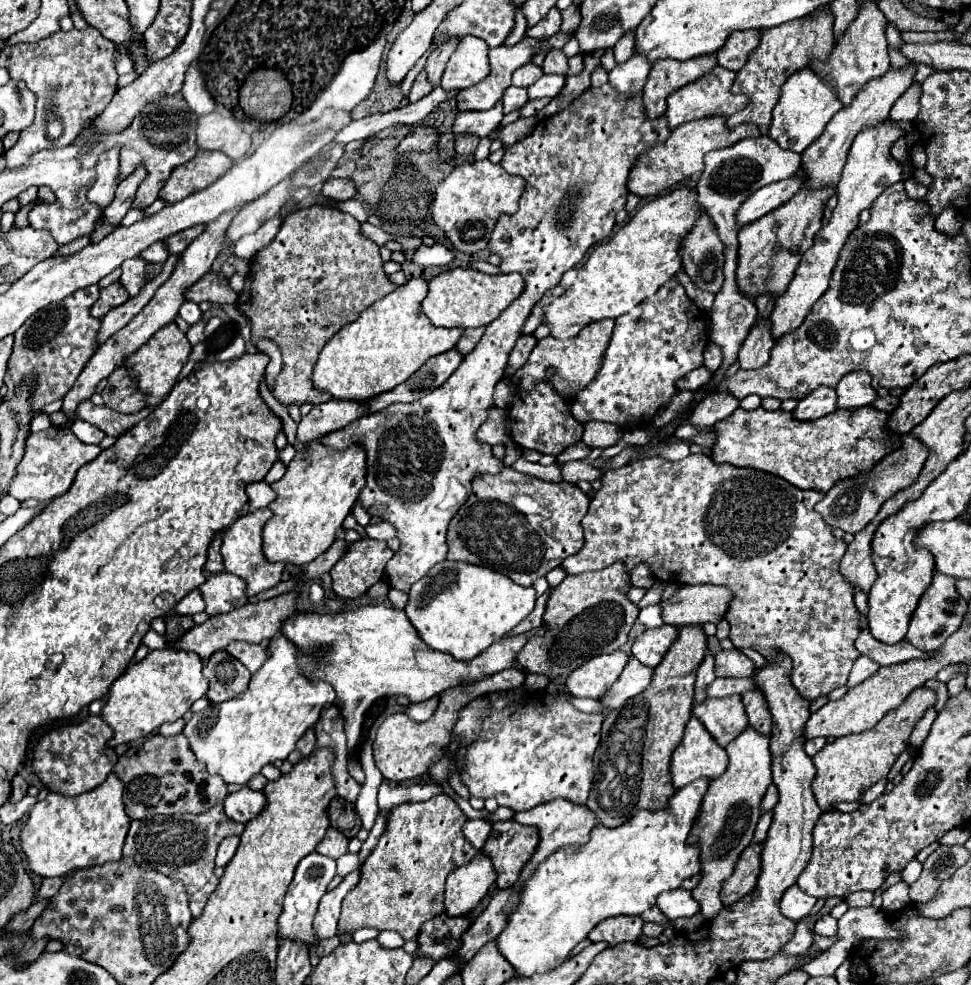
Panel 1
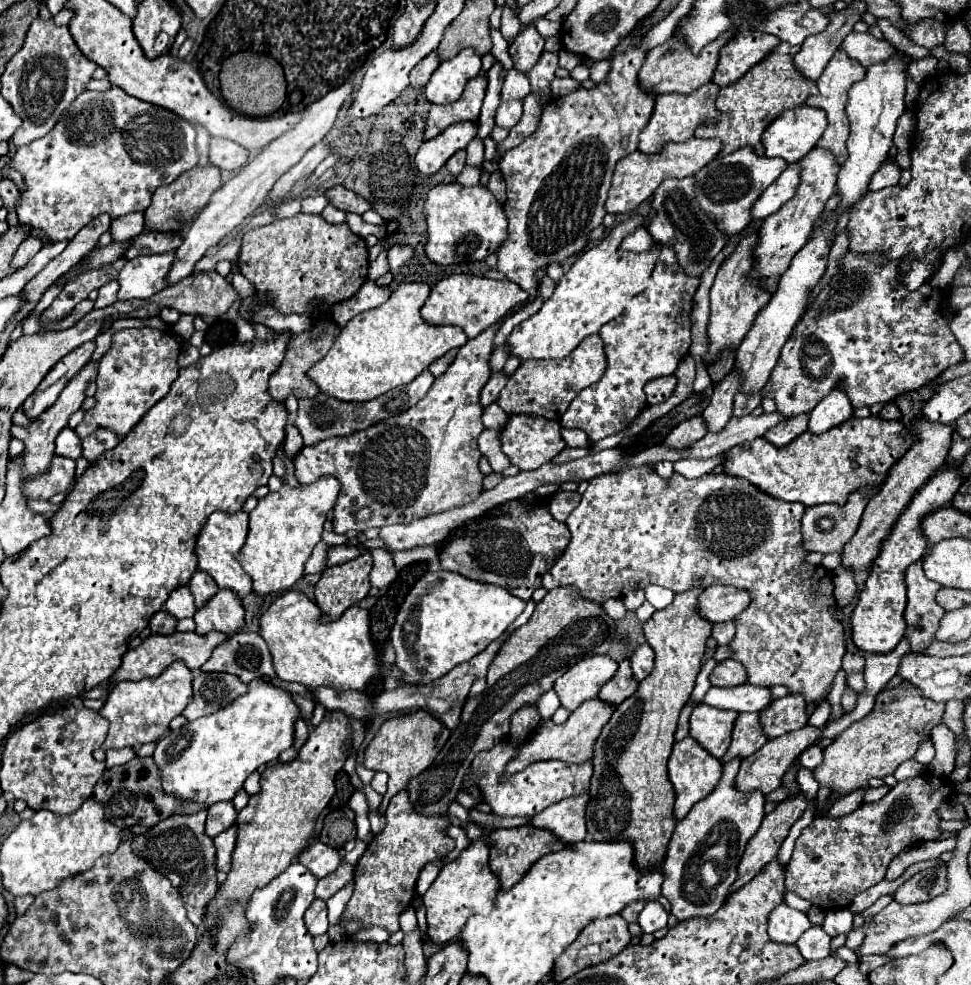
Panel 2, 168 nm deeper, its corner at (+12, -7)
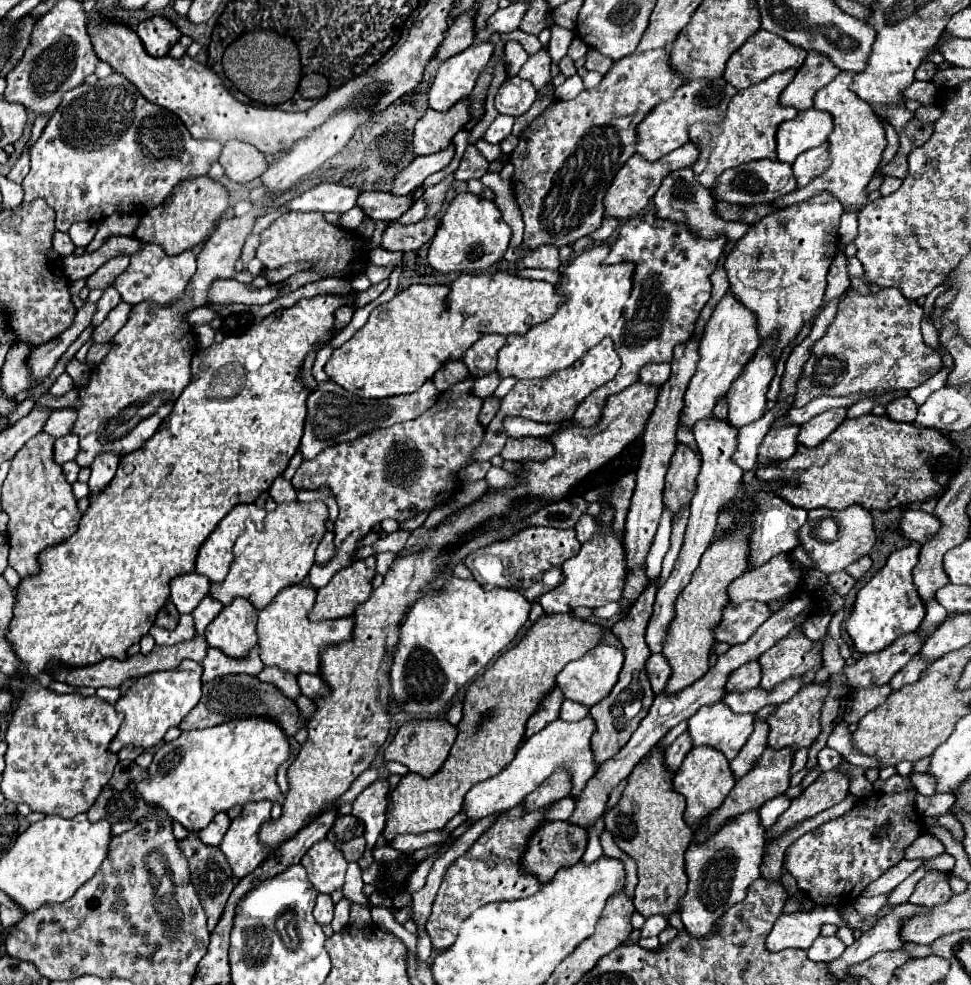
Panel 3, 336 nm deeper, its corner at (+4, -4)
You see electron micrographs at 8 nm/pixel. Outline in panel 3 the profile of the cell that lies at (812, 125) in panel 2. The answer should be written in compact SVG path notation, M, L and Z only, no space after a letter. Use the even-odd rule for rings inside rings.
M815 108L803 110L799 116L779 126L777 158L789 164L795 162L795 158L805 150L827 142L831 128L833 128L833 118L829 116L829 112L821 112Z

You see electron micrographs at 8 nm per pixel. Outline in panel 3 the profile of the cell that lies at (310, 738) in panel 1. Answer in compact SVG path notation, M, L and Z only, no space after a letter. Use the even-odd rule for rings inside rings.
M229 674L229 676L221 676L221 678L215 678L215 680L203 684L201 700L185 716L185 720L179 724L179 728L181 730L209 728L215 724L223 724L223 722L229 722L235 718L249 718L249 716L269 716L273 720L279 720L281 728L289 736L295 736L307 722L299 714L297 704L293 700L289 700L287 696L283 696L283 692L279 692L279 688L275 688L273 684L261 682L261 680L257 680L257 676L249 676L249 674Z

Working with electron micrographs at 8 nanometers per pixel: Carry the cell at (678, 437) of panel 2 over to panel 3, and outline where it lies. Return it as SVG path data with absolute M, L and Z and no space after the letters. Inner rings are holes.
M679 442L665 476L665 504L675 514L695 494L695 478L699 474L699 452Z

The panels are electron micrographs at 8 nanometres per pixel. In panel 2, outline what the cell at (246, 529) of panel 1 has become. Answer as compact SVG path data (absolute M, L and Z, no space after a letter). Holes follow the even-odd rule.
M245 511L213 513L207 519L201 533L197 535L197 545L195 545L195 555L199 561L197 569L211 575L221 589L227 587L227 589L235 591L241 599L251 593L251 577L247 577L245 571L239 567L235 553L239 553L239 549L243 547L243 543L247 539L247 523L249 523L249 515Z

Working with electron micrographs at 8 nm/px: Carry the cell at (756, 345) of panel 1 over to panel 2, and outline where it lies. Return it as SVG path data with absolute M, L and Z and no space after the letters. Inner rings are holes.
M731 371L713 391L711 395L711 401L709 401L709 407L701 413L705 425L707 425L707 431L709 433L719 433L723 431L723 427L727 425L727 421L731 419L731 411L733 411L733 395L735 391L739 389L741 385L741 379L737 377L735 371Z

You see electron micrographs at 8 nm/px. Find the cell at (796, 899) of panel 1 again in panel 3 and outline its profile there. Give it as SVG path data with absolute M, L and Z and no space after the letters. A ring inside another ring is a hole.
M817 906L811 912L793 912L777 918L773 930L767 936L767 948L779 952L783 948L807 950L811 942L819 936L821 926L833 922L837 926L847 926L843 910L835 906Z

